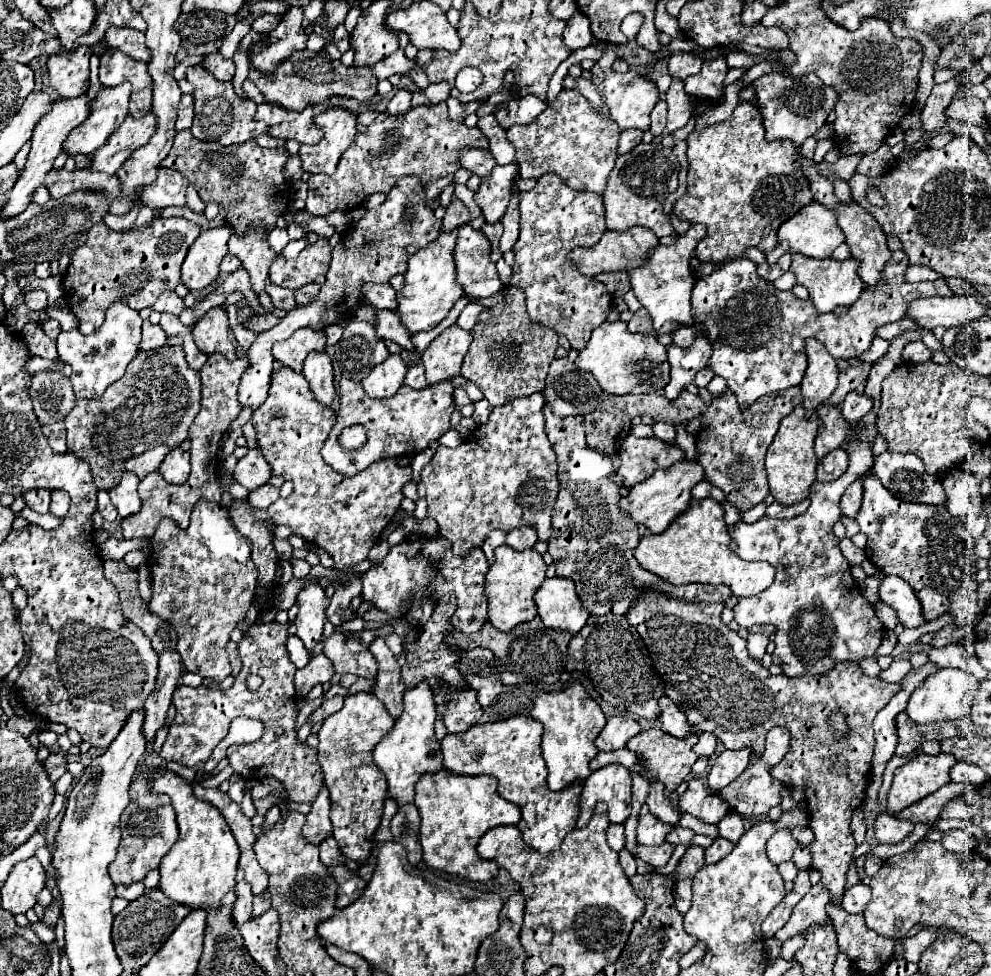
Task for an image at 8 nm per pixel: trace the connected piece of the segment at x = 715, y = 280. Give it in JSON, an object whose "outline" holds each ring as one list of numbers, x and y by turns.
{"outline":[[895,251,885,265,883,277,875,287,865,287,859,301,855,301,847,315,821,315,811,299,801,301,791,291,779,291,773,283,757,275,757,265,743,257,723,263,709,277,699,279,692,291,692,307,696,310,694,338,705,333,713,345,709,367,713,375,723,377,727,387,735,393,741,411,751,407,759,397,789,389,801,383,807,367,805,339,831,339,833,357,855,357,869,349,875,329,905,317,905,307,913,299,947,297,953,295,943,279,933,283,909,283,905,269,909,261,903,251]]}

